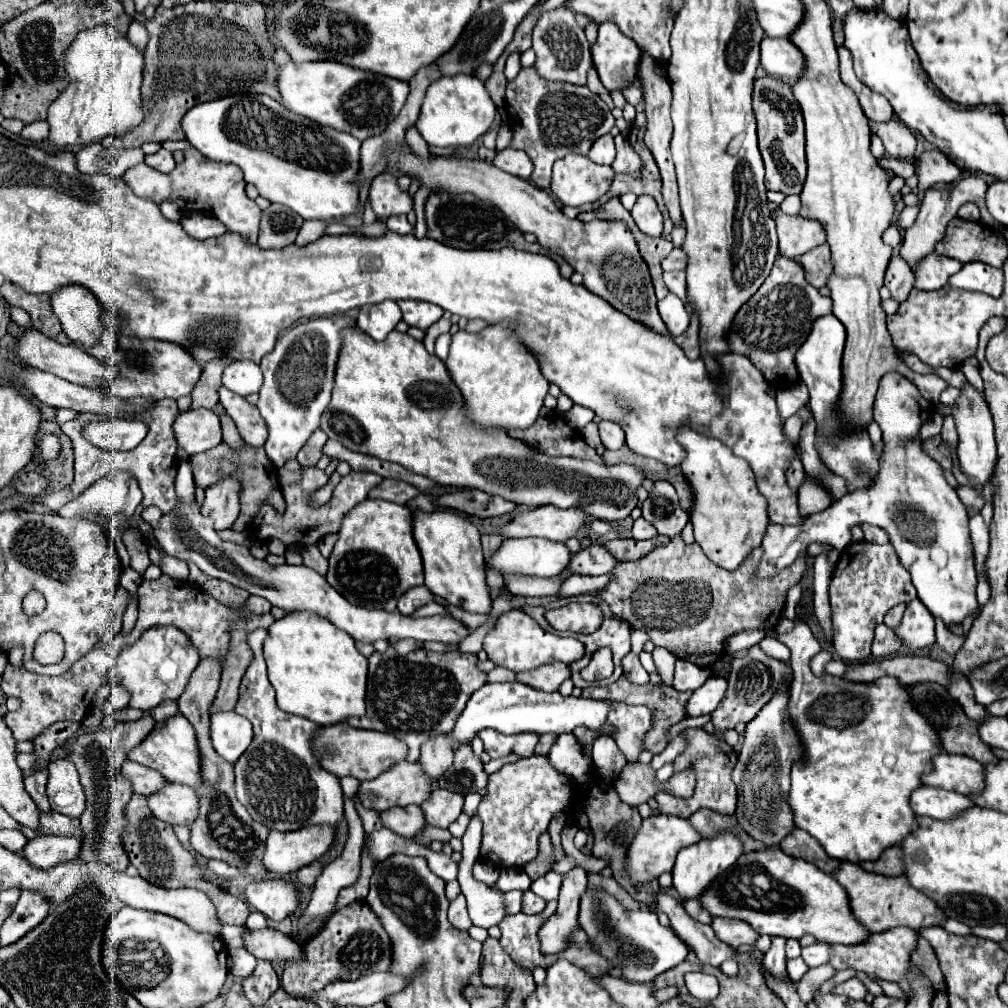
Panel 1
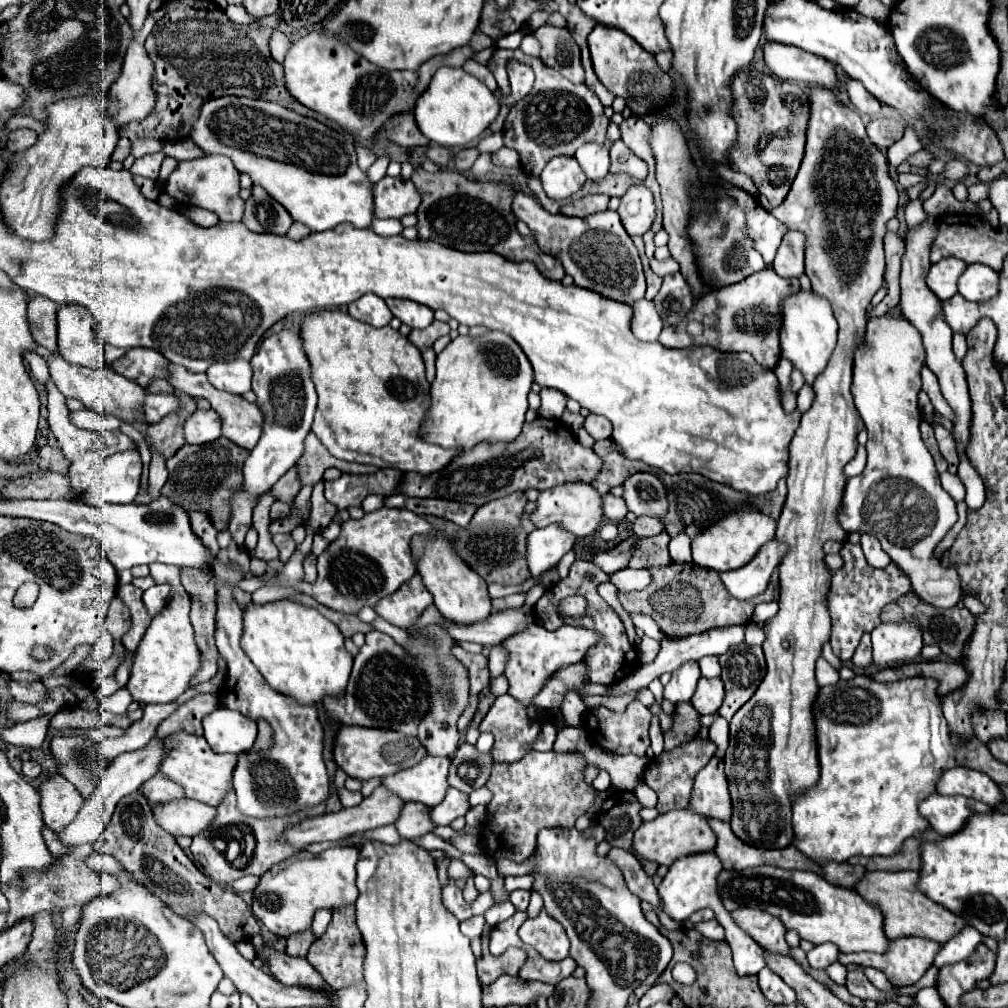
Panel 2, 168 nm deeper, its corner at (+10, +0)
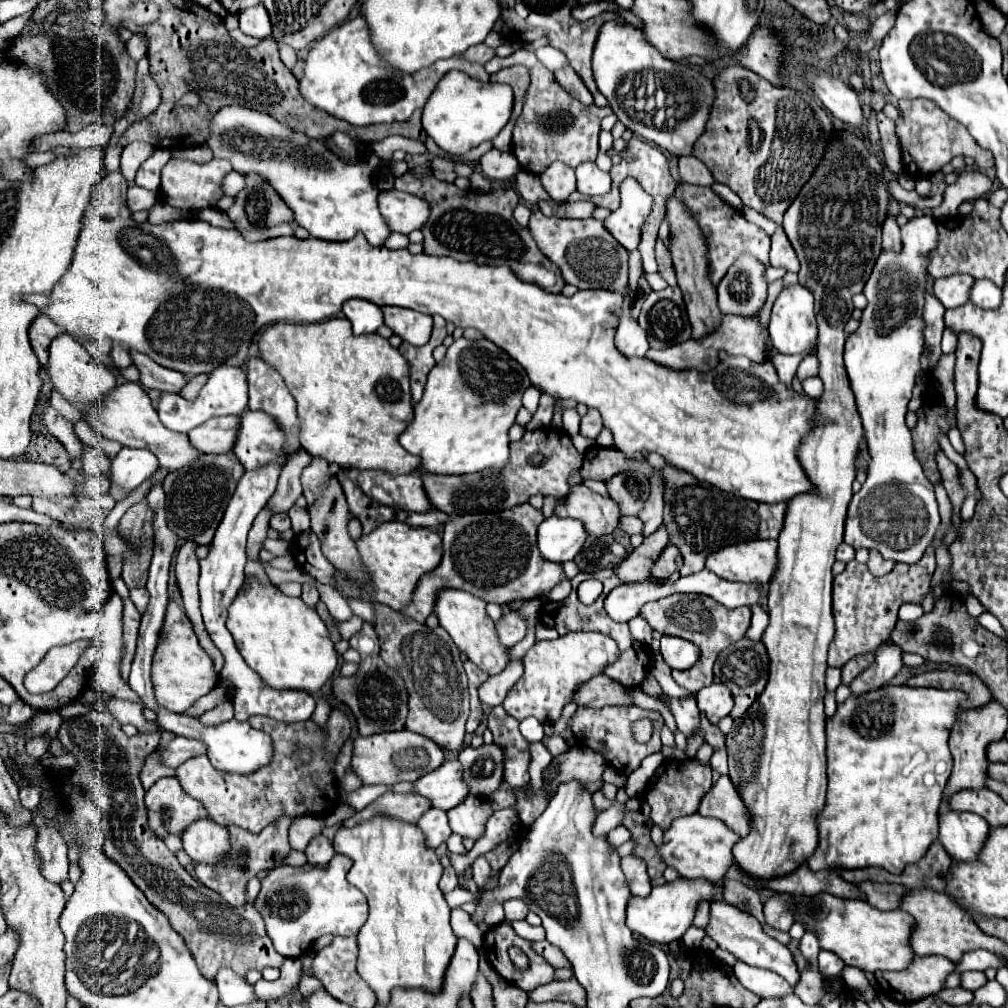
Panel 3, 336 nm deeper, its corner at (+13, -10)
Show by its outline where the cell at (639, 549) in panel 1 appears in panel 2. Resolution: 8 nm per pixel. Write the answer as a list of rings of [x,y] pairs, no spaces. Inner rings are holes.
[[[660,532],[652,538],[642,538],[636,542],[632,558],[628,562],[628,568],[648,568],[648,566],[666,566],[670,564],[668,554],[668,542],[670,536],[666,532]]]

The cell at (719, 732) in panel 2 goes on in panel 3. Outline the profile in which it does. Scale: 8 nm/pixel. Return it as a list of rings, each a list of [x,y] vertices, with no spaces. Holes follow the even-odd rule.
[[[723,750],[713,752],[711,768],[713,768],[713,770],[717,770],[719,774],[727,774],[727,752],[723,752]]]

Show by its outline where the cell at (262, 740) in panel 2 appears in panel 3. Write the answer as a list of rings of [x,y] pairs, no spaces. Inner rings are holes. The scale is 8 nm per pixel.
[[[333,708],[325,726],[319,726],[313,720],[285,724],[263,716],[251,716],[249,724],[273,738],[273,764],[251,776],[239,776],[213,768],[207,756],[197,756],[177,768],[177,778],[183,790],[197,798],[207,808],[209,818],[217,824],[241,826],[249,832],[261,832],[267,824],[279,820],[281,816],[327,816],[339,804],[339,784],[333,776],[333,768],[343,742],[351,734],[351,720],[347,714]],[[297,748],[307,748],[311,752],[311,760],[299,762]]]

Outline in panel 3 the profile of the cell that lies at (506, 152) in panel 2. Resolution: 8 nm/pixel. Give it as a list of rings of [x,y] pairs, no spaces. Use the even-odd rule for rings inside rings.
[[[497,148],[489,150],[479,160],[481,172],[489,180],[507,180],[519,172],[519,162],[511,152],[501,152]]]

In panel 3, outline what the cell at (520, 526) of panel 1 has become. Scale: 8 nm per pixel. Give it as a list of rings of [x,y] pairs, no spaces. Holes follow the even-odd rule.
[[[583,484],[573,486],[569,496],[559,500],[555,514],[581,520],[585,530],[593,536],[611,534],[619,526],[621,518],[619,504],[611,496],[601,496]]]

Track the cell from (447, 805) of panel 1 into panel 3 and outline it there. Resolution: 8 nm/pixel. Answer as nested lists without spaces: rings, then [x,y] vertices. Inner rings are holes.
[[[469,796],[455,810],[447,812],[451,830],[463,838],[473,838],[473,840],[481,838],[491,814],[493,814],[491,802],[481,796]]]

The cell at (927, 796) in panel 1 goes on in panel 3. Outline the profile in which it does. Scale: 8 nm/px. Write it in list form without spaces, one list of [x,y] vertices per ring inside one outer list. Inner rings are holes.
[[[953,812],[939,816],[939,840],[955,862],[975,862],[987,840],[989,824],[971,812]]]

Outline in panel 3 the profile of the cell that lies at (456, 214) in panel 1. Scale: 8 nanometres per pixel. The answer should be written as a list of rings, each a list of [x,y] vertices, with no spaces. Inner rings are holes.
[[[411,172],[395,178],[397,190],[425,198],[431,204],[431,218],[423,226],[425,252],[431,256],[451,256],[455,260],[471,260],[487,266],[511,266],[523,280],[537,282],[549,292],[561,292],[565,286],[563,276],[557,268],[541,254],[529,228],[515,222],[513,210],[519,204],[519,196],[513,188],[497,188],[487,194],[459,190],[455,184],[437,182],[435,178],[413,178]],[[439,186],[439,188],[437,188]],[[557,286],[557,288],[555,288]]]

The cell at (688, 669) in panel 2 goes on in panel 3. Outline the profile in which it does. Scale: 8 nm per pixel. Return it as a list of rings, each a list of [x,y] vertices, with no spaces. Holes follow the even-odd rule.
[[[671,698],[667,700],[667,706],[671,708],[679,730],[689,738],[691,732],[699,728],[699,708],[695,698]]]

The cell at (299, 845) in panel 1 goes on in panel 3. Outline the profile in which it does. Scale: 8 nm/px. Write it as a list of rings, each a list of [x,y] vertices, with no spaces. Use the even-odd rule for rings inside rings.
[[[387,792],[383,796],[379,796],[373,804],[369,804],[365,810],[357,812],[351,820],[347,820],[343,826],[355,826],[361,820],[367,820],[375,814],[385,814],[385,816],[395,816],[399,820],[405,822],[417,822],[421,818],[423,812],[427,812],[431,808],[431,802],[427,802],[427,798],[415,794],[415,792],[407,792],[407,794],[393,794]]]

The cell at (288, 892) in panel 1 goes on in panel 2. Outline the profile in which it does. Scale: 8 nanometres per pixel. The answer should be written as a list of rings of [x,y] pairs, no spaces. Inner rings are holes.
[[[330,848],[320,854],[302,852],[290,862],[276,864],[258,882],[252,894],[254,916],[274,934],[288,936],[292,932],[302,932],[312,924],[314,912],[318,908],[342,908],[354,904],[358,898],[356,888],[356,862],[358,848]]]

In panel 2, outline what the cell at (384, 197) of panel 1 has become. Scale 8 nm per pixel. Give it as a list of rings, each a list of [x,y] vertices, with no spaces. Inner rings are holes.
[[[384,176],[374,184],[372,192],[376,218],[402,218],[406,214],[414,214],[420,206],[420,194],[416,186],[402,176]]]

